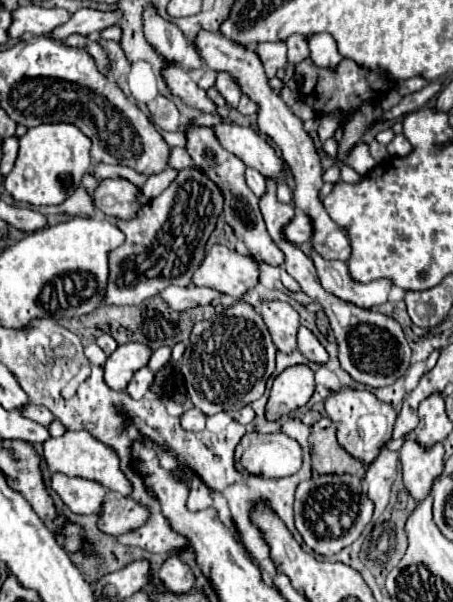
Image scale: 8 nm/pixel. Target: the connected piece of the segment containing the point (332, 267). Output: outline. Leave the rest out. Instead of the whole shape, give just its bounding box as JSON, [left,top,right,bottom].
[312,251,392,309]

